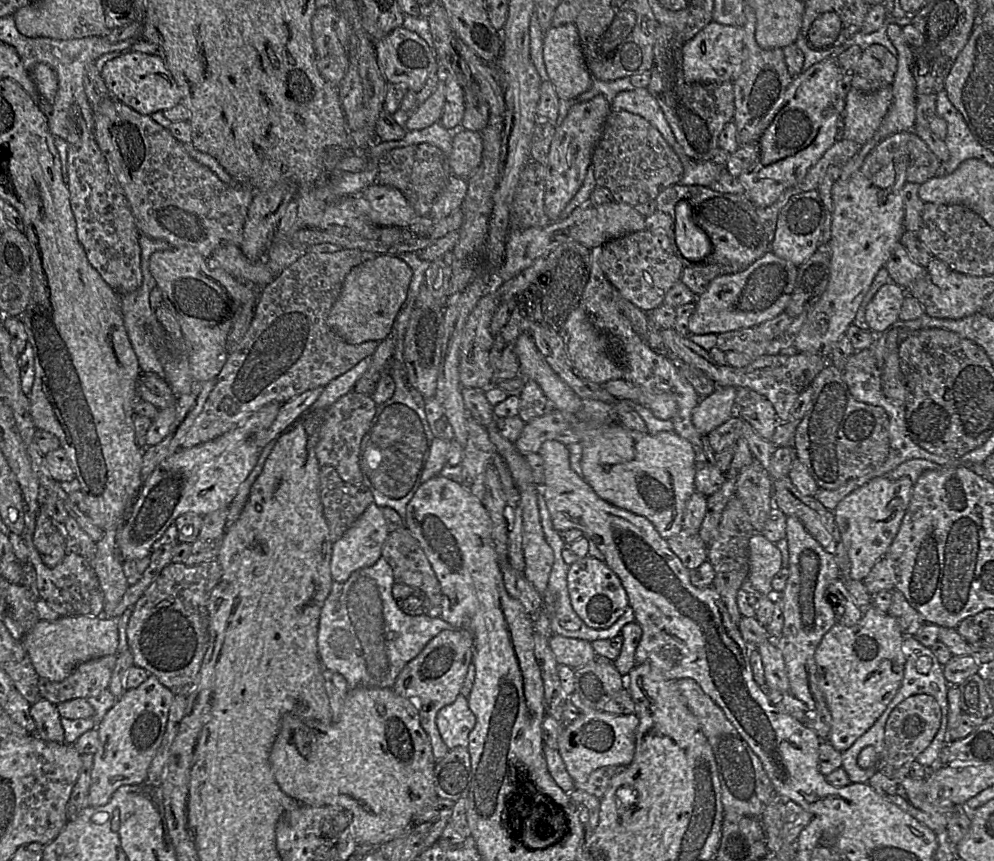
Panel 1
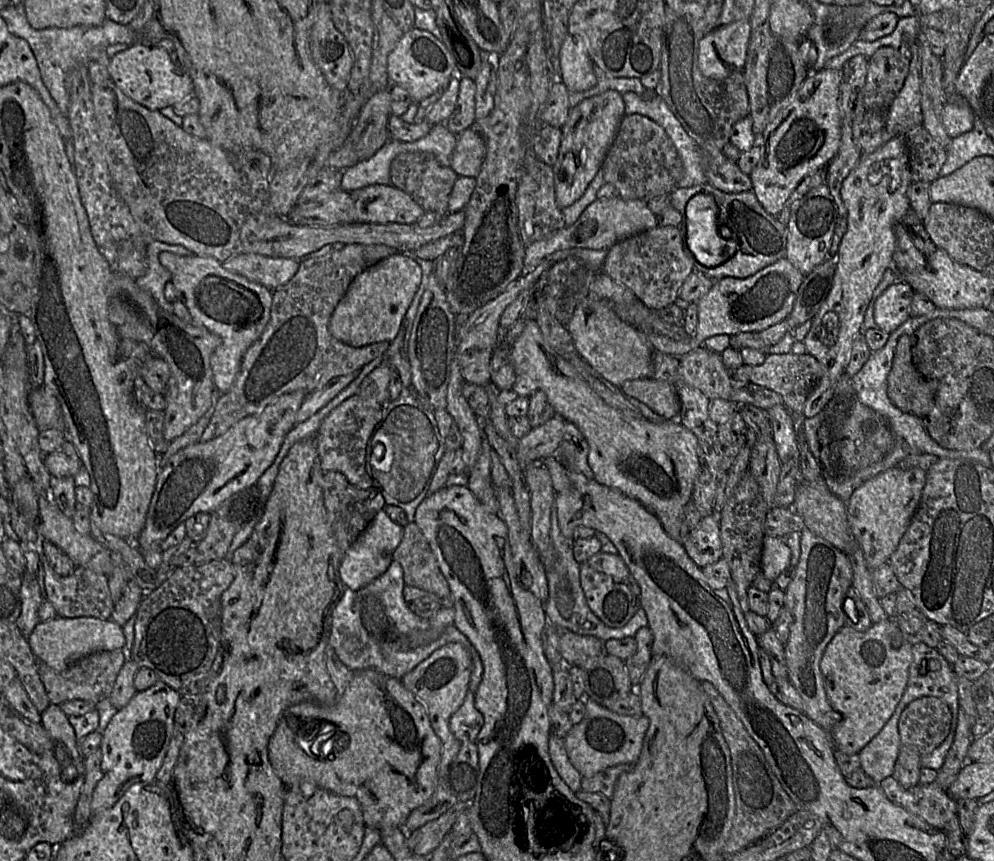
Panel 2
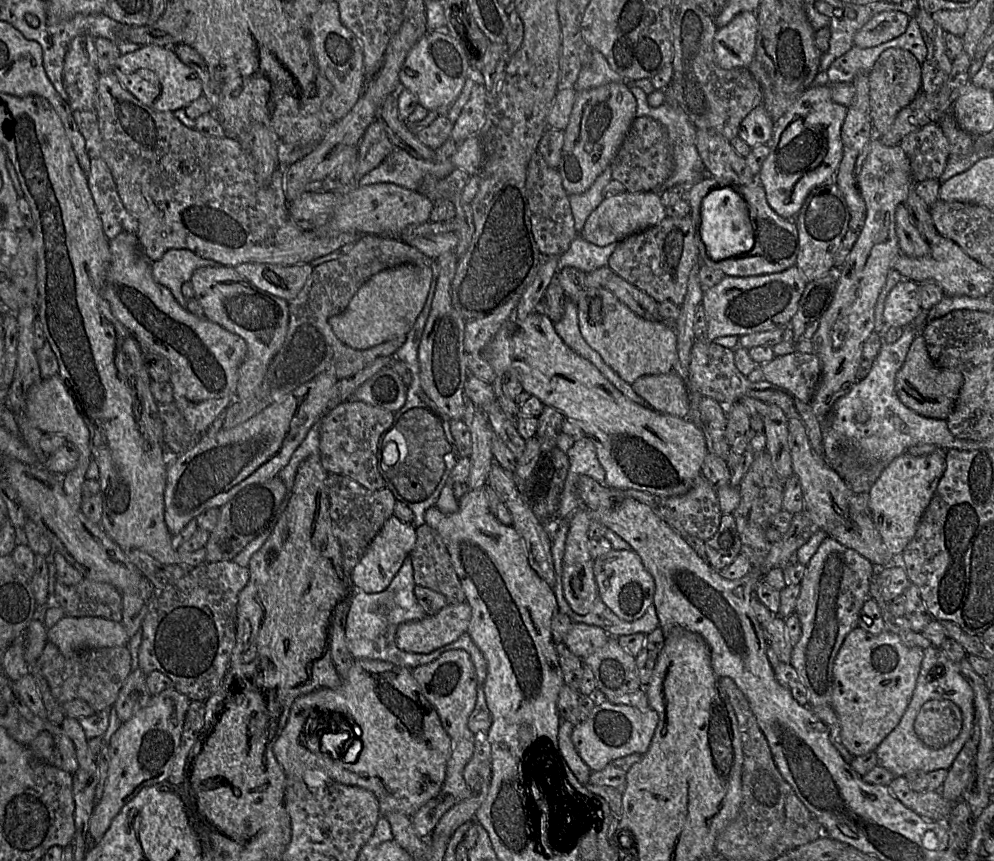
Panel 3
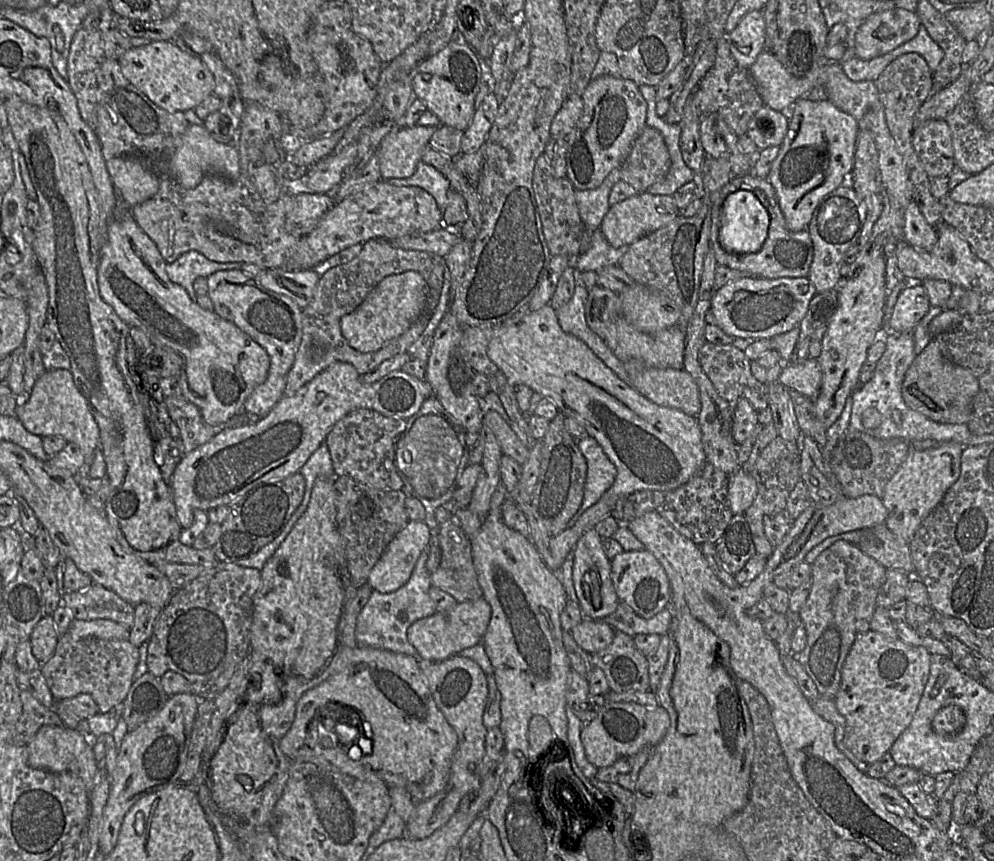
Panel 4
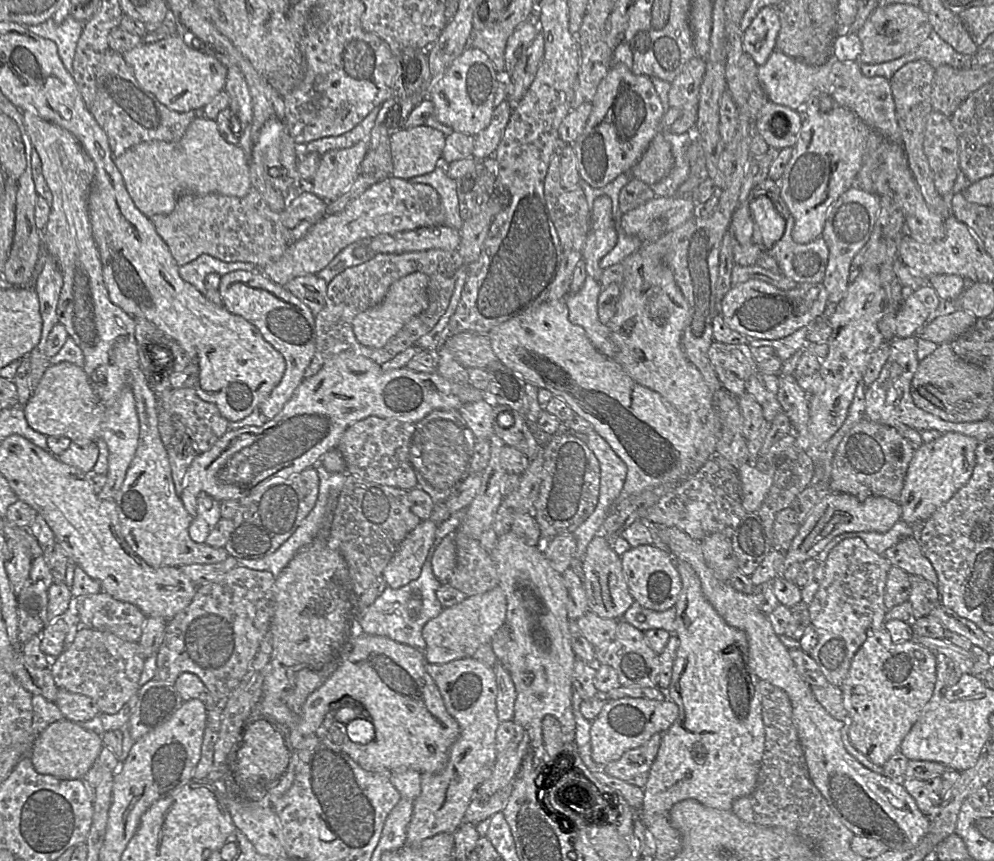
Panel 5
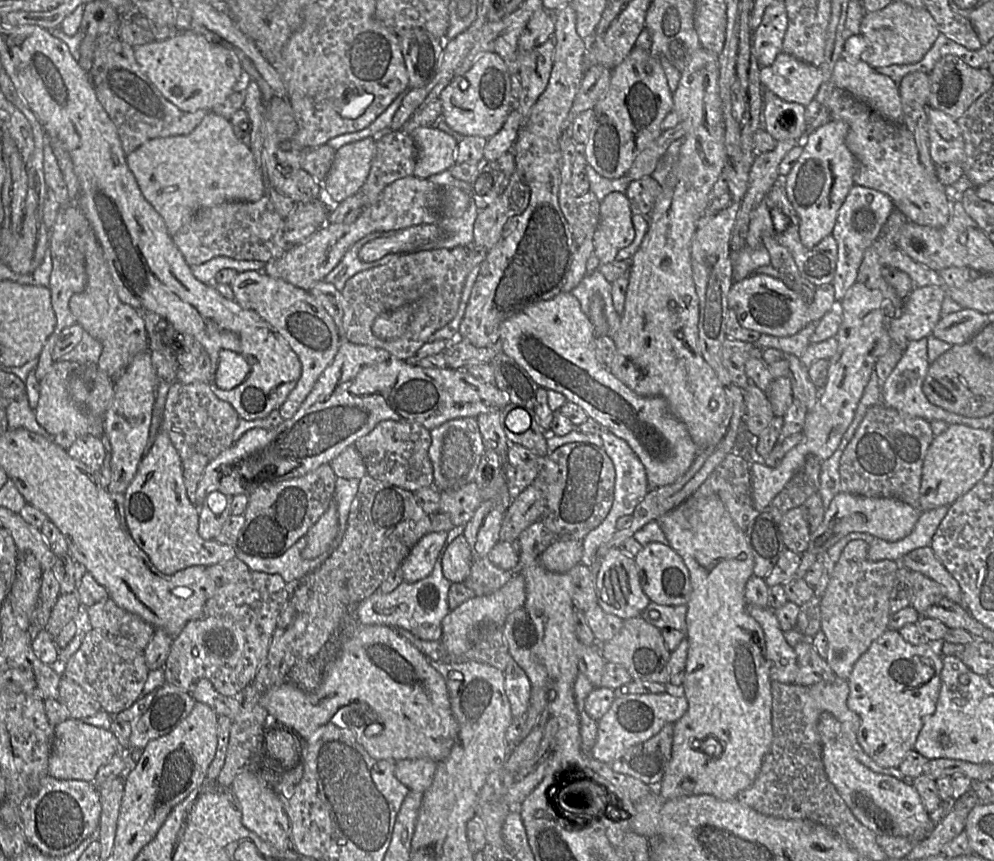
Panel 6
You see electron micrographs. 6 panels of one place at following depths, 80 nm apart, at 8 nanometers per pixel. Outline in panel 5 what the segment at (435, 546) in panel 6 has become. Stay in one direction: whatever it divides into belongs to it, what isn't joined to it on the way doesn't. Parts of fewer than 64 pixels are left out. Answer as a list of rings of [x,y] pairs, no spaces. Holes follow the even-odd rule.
[[[429,518],[421,521],[400,543],[381,576],[388,588],[401,588],[420,576],[434,546],[437,527]]]

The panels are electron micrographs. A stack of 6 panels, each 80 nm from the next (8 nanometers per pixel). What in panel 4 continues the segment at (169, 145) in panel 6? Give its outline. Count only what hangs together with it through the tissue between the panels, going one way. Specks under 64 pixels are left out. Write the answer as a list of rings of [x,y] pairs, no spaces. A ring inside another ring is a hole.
[[[189,124],[178,140],[178,146],[171,157],[123,155],[107,161],[107,168],[115,189],[129,207],[134,207],[154,197],[164,178],[172,178],[182,187],[193,189],[209,174],[220,175],[229,180],[235,180],[241,174],[237,147],[234,144],[226,144],[214,139],[203,124]]]

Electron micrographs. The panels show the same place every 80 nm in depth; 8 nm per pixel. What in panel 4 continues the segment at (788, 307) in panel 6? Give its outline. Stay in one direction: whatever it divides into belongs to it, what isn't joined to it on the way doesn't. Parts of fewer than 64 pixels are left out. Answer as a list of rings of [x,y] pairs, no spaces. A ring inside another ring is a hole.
[[[745,277],[715,290],[711,309],[717,325],[728,335],[746,339],[773,339],[799,326],[817,293],[807,277]]]

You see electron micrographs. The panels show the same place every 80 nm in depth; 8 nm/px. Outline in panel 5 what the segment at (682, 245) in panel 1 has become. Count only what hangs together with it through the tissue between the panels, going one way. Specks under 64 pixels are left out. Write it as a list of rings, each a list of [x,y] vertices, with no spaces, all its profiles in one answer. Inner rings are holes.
[[[750,195],[748,204],[754,221],[752,242],[766,252],[782,237],[786,227],[785,220],[765,196],[753,198]]]

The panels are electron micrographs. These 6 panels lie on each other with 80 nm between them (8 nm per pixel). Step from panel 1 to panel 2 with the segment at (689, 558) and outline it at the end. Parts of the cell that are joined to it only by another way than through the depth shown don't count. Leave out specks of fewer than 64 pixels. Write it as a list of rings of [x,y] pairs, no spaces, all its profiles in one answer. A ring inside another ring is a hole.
[[[720,513],[705,516],[682,541],[687,554],[700,568],[722,559],[719,517]]]

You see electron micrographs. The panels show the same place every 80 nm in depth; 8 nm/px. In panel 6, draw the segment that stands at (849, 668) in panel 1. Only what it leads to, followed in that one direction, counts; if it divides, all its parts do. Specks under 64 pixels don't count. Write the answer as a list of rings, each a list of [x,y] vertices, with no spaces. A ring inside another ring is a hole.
[[[888,628],[856,661],[847,678],[849,684],[847,705],[861,718],[857,730],[859,745],[879,766],[898,768],[905,756],[913,751],[926,717],[933,714],[936,709],[941,687],[942,656],[933,643],[914,645],[907,642],[899,631]]]

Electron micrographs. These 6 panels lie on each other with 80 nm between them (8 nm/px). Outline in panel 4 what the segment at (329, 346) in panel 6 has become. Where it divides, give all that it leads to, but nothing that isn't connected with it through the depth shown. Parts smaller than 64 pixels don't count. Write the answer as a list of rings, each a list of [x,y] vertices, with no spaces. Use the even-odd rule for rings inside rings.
[[[237,269],[211,274],[207,277],[207,285],[212,310],[248,334],[270,357],[266,380],[253,390],[244,403],[245,412],[263,417],[285,395],[287,376],[302,338],[302,308],[291,298],[264,288],[254,277]]]

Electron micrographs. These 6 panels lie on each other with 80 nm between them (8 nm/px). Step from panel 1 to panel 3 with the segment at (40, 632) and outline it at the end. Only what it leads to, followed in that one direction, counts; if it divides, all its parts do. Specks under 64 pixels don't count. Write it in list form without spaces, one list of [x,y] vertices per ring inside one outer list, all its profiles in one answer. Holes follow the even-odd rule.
[[[65,616],[47,630],[47,638],[62,654],[70,654],[86,648],[127,646],[130,636],[119,622],[102,617]]]

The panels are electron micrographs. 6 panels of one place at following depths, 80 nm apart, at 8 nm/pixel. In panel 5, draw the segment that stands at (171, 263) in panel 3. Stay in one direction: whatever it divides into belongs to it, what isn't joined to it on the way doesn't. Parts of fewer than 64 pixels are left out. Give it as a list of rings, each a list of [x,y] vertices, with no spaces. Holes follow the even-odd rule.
[[[202,255],[192,262],[179,266],[179,275],[201,293],[206,292],[205,280],[210,274],[224,275],[237,270],[254,271],[257,266],[246,262],[224,262],[211,256]]]

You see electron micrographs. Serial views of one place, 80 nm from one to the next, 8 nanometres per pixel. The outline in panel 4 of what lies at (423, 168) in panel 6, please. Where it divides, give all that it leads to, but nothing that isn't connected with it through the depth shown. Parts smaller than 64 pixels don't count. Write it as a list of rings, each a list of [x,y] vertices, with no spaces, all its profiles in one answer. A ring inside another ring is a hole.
[[[394,126],[384,136],[378,149],[381,178],[412,176],[422,161],[423,150],[436,128],[425,126]]]

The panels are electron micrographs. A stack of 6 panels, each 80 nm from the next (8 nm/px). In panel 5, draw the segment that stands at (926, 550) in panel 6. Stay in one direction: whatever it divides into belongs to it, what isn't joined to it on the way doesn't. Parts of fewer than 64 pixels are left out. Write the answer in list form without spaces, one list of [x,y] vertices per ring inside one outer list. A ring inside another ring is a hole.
[[[907,537],[900,540],[882,555],[892,566],[904,570],[910,576],[920,576],[936,585],[936,572],[914,537]]]

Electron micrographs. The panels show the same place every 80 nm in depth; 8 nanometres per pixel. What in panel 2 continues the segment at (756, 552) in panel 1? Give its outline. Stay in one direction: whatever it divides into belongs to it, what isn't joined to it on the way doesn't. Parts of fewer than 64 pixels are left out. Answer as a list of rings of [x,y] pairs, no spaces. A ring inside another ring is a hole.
[[[765,536],[760,560],[760,573],[775,581],[790,563],[791,551],[781,538]]]

